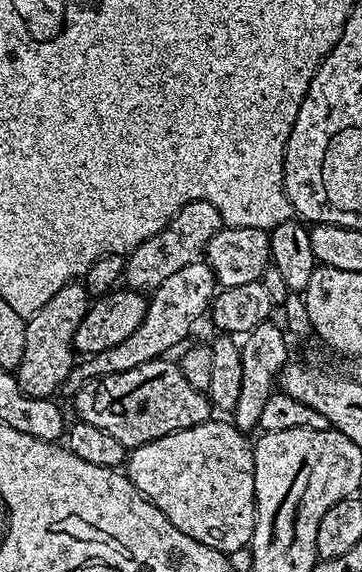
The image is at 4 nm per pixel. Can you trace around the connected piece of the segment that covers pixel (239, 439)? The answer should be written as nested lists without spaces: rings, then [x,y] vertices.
[[[232,421],[201,422],[186,430],[151,440],[142,446],[132,447],[127,454],[127,466],[131,471],[131,481],[140,494],[145,495],[179,532],[187,532],[191,540],[207,544],[216,550],[233,556],[236,550],[243,551],[250,545],[252,533],[255,532],[255,460],[253,459],[254,443]]]

